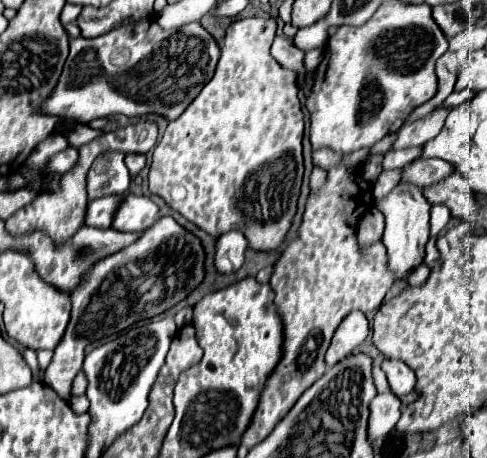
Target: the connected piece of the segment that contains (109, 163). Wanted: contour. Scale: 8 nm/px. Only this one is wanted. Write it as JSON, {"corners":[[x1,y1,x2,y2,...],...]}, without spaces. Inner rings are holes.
{"corners":[[111,151,95,159,95,165,89,169,87,175,87,191,91,199,125,193,129,189,131,175,125,167,123,157,125,155,119,151]]}

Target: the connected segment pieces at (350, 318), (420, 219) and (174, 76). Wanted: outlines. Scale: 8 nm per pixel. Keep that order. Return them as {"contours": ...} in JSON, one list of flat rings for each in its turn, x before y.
{"contours":[[[355,309,353,313,349,313,341,321,341,325,337,327,337,331,333,335,331,347,327,349,327,355,325,355,327,367,333,367,335,363,339,363,345,357,349,357,365,341,367,335,369,335,367,317,361,311]],[[401,181,399,185,393,187,393,191,377,207,385,215,383,245,387,247,389,263,391,263,397,279,403,279,425,257,425,243,429,241,429,211,431,211,431,203,423,195,423,187]],[[147,19,139,25,123,25,95,39,75,37,71,39,71,53,59,85,41,109,81,123,117,113,127,117,157,113,173,121,211,81,217,61,219,45,199,21,165,31,157,21]]]}

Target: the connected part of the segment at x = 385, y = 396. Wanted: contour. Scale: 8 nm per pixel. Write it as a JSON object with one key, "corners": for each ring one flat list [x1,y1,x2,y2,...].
{"corners":[[391,391,377,393,375,399,371,401,369,409,371,409,369,429,367,429,369,441,385,437,401,417,401,401]]}

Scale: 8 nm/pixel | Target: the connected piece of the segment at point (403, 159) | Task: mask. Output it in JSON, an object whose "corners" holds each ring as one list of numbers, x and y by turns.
{"corners":[[401,149,401,151,389,151,383,159,383,169,397,169,397,167,405,167,411,161,415,161,419,157,421,149]]}

